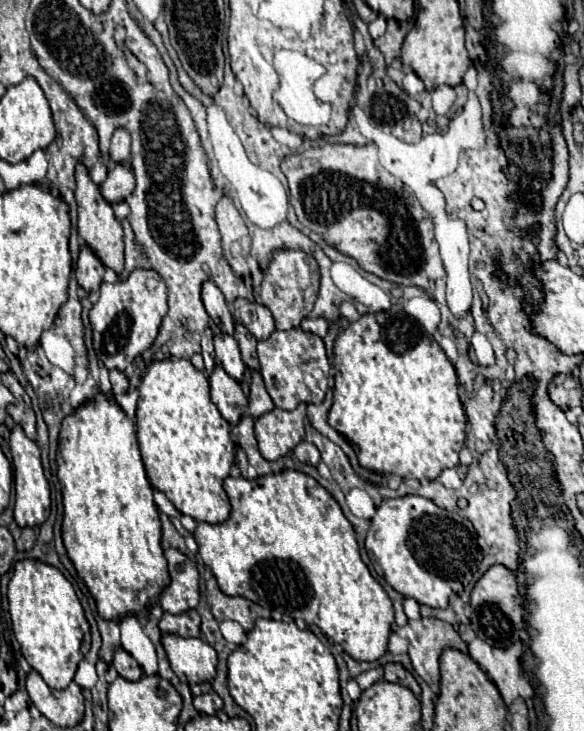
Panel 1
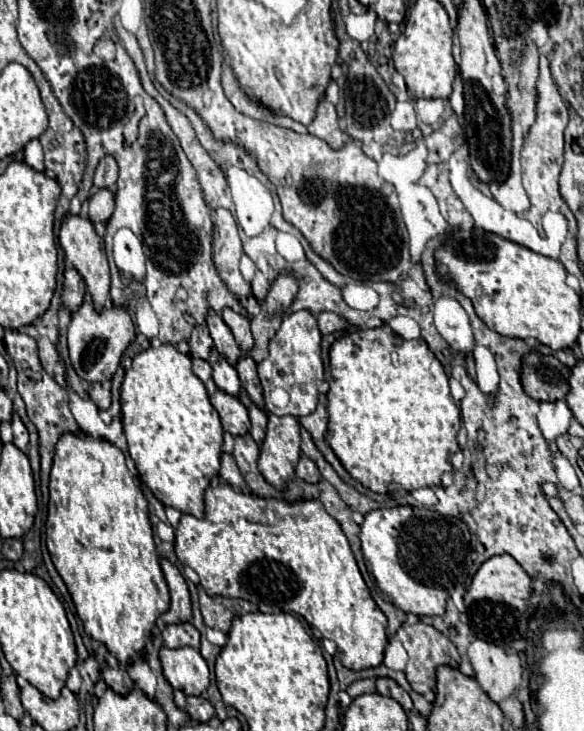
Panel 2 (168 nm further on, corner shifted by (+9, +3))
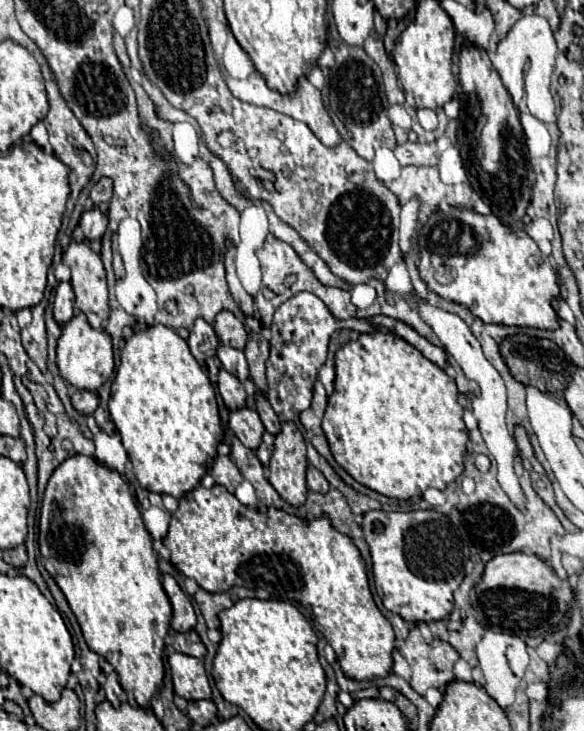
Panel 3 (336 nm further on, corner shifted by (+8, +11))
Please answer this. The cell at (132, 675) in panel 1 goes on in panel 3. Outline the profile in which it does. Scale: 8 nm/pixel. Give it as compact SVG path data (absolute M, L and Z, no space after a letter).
M110 673L106 677L106 683L104 683L104 691L106 691L106 699L114 705L114 707L120 707L128 697L126 697L126 691L120 687L118 683L118 675L116 673Z

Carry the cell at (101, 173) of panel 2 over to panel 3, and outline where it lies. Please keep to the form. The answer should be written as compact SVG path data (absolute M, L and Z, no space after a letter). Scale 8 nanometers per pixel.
M106 177L100 179L90 191L90 199L94 207L104 207L112 199L112 181L108 181Z

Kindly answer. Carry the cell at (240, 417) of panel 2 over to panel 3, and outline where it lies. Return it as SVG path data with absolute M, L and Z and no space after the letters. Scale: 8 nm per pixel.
M236 409L230 413L230 421L228 427L232 429L232 433L240 439L240 443L252 451L256 451L262 443L262 433L264 433L264 425L258 417L256 411L250 409Z

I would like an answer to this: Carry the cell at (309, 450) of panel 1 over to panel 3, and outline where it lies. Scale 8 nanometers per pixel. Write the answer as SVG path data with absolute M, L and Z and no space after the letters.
M312 467L308 469L308 485L316 493L328 493L328 489L330 489L326 477L318 469L312 469Z

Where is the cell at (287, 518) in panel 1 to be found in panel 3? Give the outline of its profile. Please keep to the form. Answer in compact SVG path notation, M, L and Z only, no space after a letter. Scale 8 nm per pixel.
M198 485L180 499L178 509L170 517L170 527L162 543L170 549L170 561L174 563L174 567L186 577L194 579L208 593L222 593L230 587L262 587L274 599L298 601L300 605L304 605L324 627L322 633L326 641L334 647L340 669L346 677L354 681L370 681L374 677L386 677L392 671L392 625L380 613L372 599L364 561L356 545L350 541L350 537L338 533L332 527L330 519L322 517L314 521L300 521L294 515L280 513L278 509L254 513L222 485L214 485L212 489L204 489L202 485Z

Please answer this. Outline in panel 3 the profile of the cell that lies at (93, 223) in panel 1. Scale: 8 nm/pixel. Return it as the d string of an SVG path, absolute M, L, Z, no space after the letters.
M70 243L64 251L62 261L72 271L72 291L76 295L76 309L86 315L92 329L102 329L110 317L106 271L100 255L96 255L88 243Z

